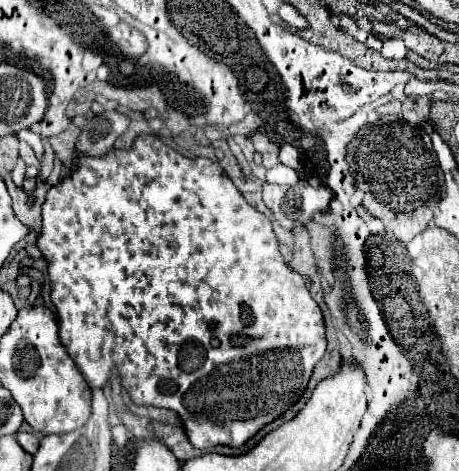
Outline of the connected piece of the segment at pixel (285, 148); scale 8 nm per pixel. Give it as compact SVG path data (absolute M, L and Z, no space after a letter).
M282 145L280 147L280 161L284 165L290 165L292 169L300 169L300 155L298 149L292 145Z

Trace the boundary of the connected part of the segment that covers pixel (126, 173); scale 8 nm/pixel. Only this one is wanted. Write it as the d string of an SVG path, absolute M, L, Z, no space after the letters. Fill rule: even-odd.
M140 135L130 149L112 149L104 157L86 157L74 153L74 163L76 169L70 173L70 177L50 187L46 195L42 205L44 229L38 239L38 247L48 261L52 303L58 309L62 345L72 355L76 367L92 389L104 387L110 379L112 365L116 365L122 377L122 387L128 391L136 405L162 405L176 411L184 423L188 441L194 447L242 447L266 423L272 423L292 403L296 403L308 385L314 365L326 351L322 311L310 297L302 275L286 265L278 249L278 239L272 231L270 219L246 203L242 193L216 161L206 157L184 157L162 143L156 135Z

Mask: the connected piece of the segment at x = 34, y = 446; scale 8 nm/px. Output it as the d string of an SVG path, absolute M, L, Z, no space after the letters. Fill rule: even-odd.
M16 433L16 441L30 455L34 455L38 451L38 445L40 445L40 441L38 441L38 437L34 433Z

